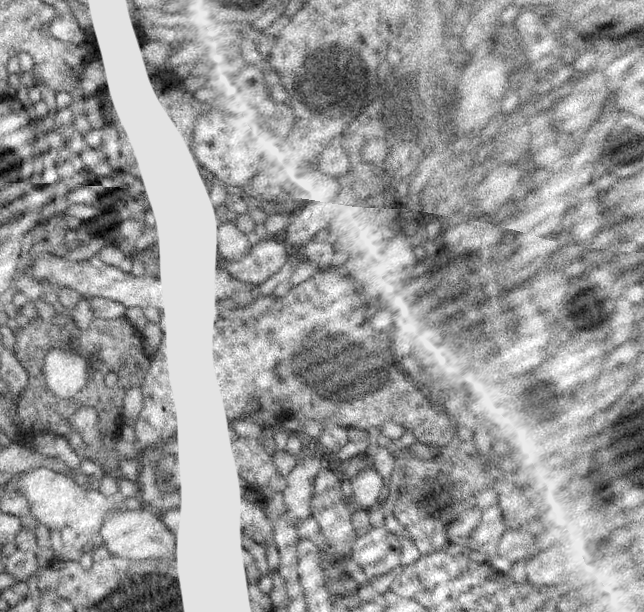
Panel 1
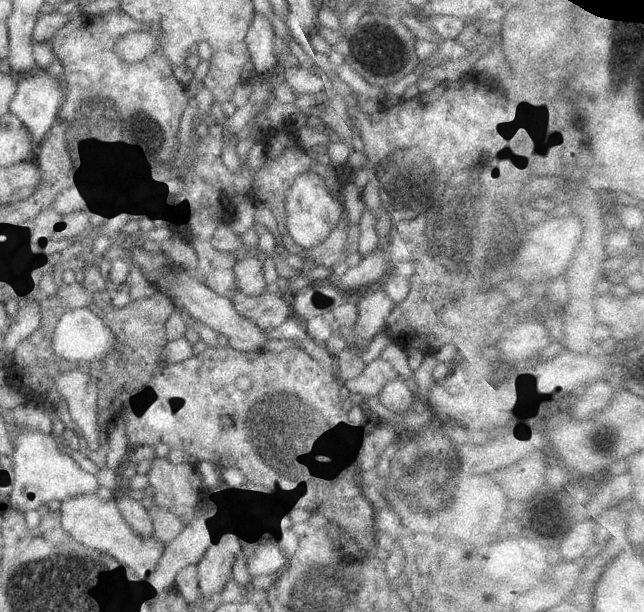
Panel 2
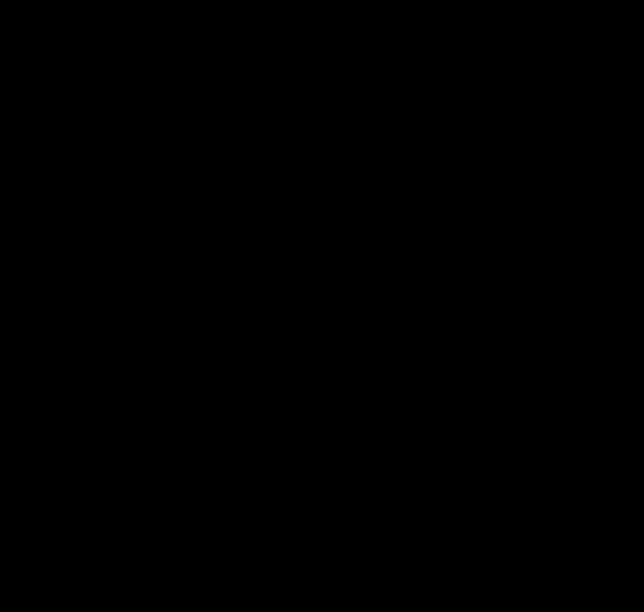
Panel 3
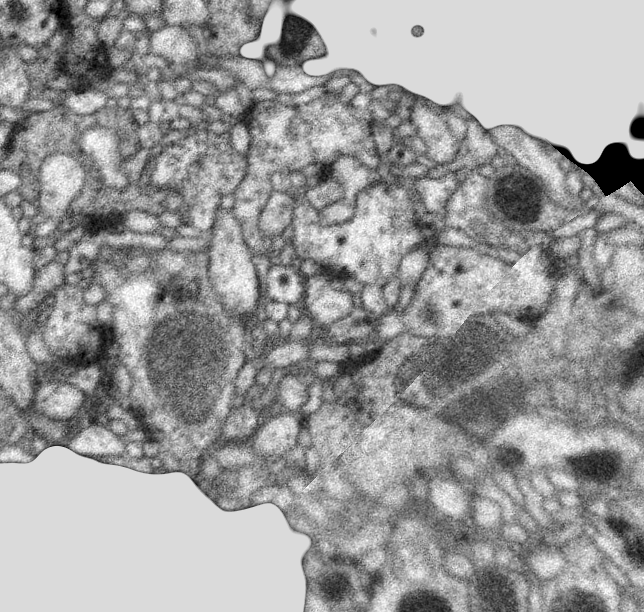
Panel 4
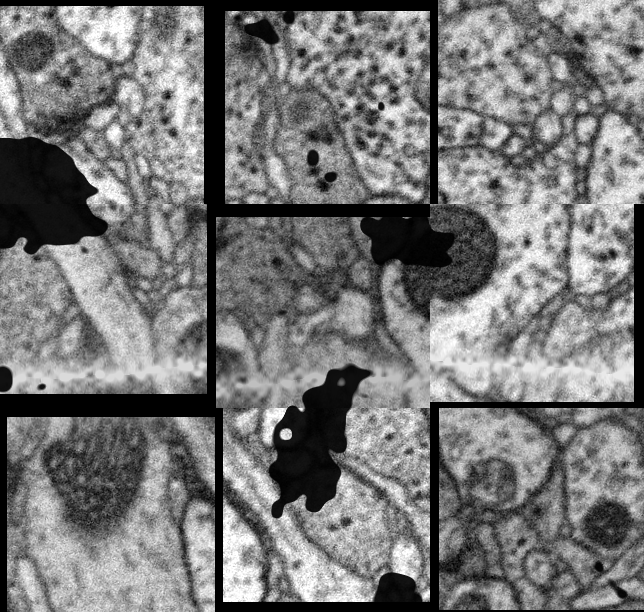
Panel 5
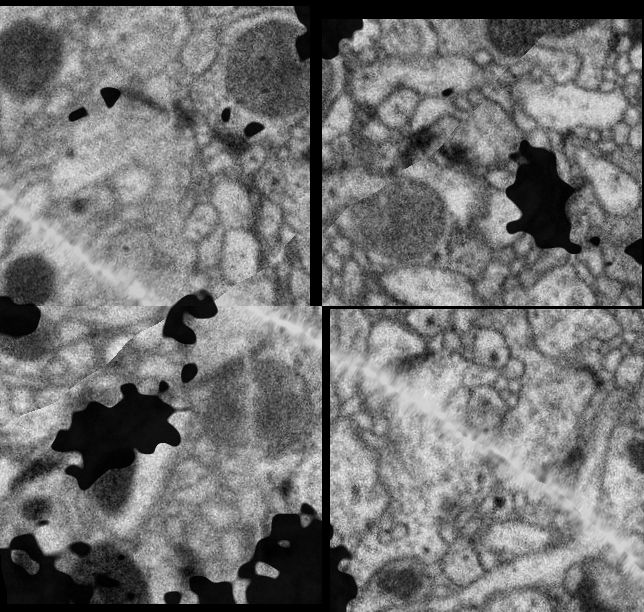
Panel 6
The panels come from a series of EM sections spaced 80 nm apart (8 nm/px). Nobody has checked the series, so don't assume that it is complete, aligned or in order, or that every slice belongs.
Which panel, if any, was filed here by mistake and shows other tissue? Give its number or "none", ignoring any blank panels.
5

